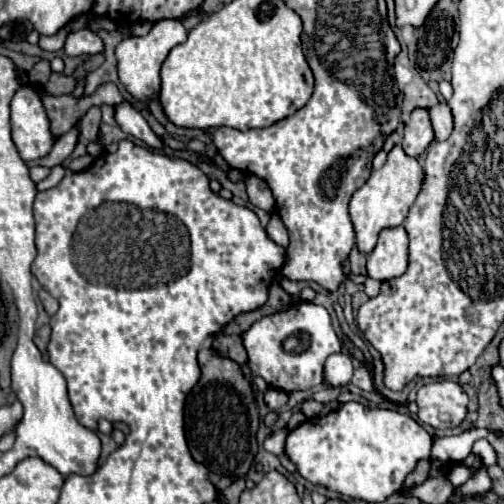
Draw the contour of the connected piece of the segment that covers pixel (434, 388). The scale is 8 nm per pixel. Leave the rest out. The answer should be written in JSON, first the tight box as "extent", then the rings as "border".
{"extent":[417,381,469,429],"border":[[[433,381],[417,391],[417,417],[433,429],[459,427],[467,415],[467,403],[469,397],[457,381]]]}

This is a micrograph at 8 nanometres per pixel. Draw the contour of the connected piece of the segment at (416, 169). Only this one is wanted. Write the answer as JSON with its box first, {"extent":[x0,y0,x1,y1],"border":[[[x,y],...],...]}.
{"extent":[349,147,423,253],"border":[[[393,147],[393,151],[387,157],[387,163],[379,169],[373,171],[371,177],[365,181],[363,187],[359,187],[349,203],[349,215],[355,227],[355,239],[357,239],[357,249],[359,253],[371,253],[377,235],[381,229],[387,227],[399,227],[405,217],[409,207],[413,205],[423,181],[423,167],[417,159],[405,155],[401,147]]]}

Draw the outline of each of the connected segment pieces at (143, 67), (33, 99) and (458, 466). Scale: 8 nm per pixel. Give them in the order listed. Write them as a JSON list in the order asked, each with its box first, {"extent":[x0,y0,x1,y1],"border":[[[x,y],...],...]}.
[{"extent":[115,19,187,101],"border":[[[163,19],[163,21],[157,21],[145,37],[125,37],[117,45],[115,57],[117,57],[119,79],[133,99],[149,101],[149,99],[159,97],[159,85],[161,85],[159,69],[161,69],[163,61],[167,59],[169,51],[175,45],[183,43],[185,39],[187,39],[187,29],[183,25],[177,25],[177,21],[171,21],[171,19]]]},{"extent":[11,83,55,161],"border":[[[31,83],[21,85],[11,101],[11,137],[23,161],[45,157],[55,143],[41,93]]]},{"extent":[447,463,477,487],"border":[[[453,463],[451,469],[449,469],[447,479],[453,483],[453,487],[459,487],[459,485],[463,485],[467,479],[471,479],[475,473],[477,473],[475,467],[469,467],[469,465],[465,465],[465,463]]]}]

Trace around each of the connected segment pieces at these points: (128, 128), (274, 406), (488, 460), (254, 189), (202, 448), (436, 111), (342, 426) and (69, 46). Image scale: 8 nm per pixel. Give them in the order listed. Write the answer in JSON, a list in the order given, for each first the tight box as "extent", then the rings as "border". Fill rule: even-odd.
[{"extent":[113,99,163,149],"border":[[[127,99],[123,103],[119,103],[119,105],[113,107],[113,115],[115,115],[115,121],[121,127],[121,131],[125,131],[127,135],[145,141],[153,149],[163,147],[163,141],[153,133],[153,129],[149,127],[147,119]]]},{"extent":[264,388,288,410],"border":[[[269,388],[264,394],[264,401],[271,410],[277,410],[288,401],[288,394],[279,389]]]},{"extent":[471,439,497,467],"border":[[[477,439],[475,445],[473,445],[473,449],[471,449],[471,453],[481,459],[481,465],[483,465],[483,467],[491,467],[491,465],[495,465],[495,461],[497,461],[497,455],[495,455],[495,451],[493,451],[493,447],[489,445],[487,439]]]},{"extent":[245,175,275,211],"border":[[[247,175],[245,177],[245,185],[247,185],[247,195],[249,195],[249,201],[265,211],[273,211],[275,207],[275,199],[273,199],[273,193],[271,189],[267,187],[267,183],[255,175]]]},{"extent":[185,347,259,481],"border":[[[203,347],[199,351],[199,365],[203,375],[189,393],[185,405],[187,445],[197,463],[205,465],[215,475],[237,481],[247,475],[245,471],[257,455],[259,407],[251,383],[235,361],[217,355],[211,347]]]},{"extent":[429,101,453,141],"border":[[[443,101],[443,103],[435,105],[435,107],[431,107],[429,117],[431,117],[431,123],[433,123],[435,139],[445,141],[453,131],[453,115],[451,115],[449,105]]]},{"extent":[285,403,431,503],"border":[[[343,403],[339,411],[329,413],[327,417],[315,417],[299,425],[287,435],[285,453],[295,463],[297,471],[311,483],[323,485],[337,493],[349,495],[353,499],[363,499],[369,503],[385,501],[393,495],[405,481],[405,477],[415,469],[421,459],[431,457],[431,435],[409,415],[391,409],[369,409],[361,403]]]},{"extent":[63,29,103,55],"border":[[[91,29],[69,31],[63,45],[65,55],[95,55],[103,51],[103,41]]]}]

